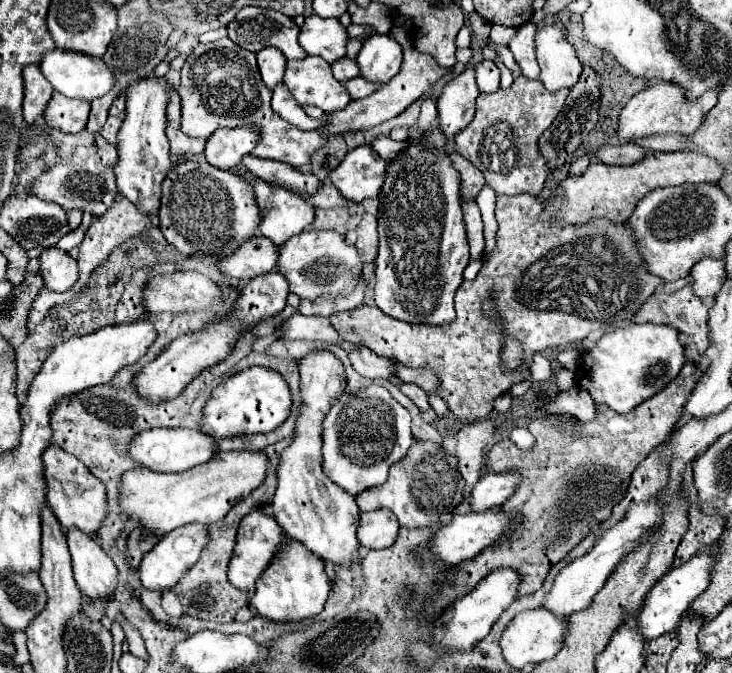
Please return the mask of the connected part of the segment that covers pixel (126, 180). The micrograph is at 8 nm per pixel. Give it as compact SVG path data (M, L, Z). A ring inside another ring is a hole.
M165 76L143 78L137 84L129 86L127 112L117 134L119 160L117 166L113 168L117 178L117 190L129 202L133 202L139 208L139 212L147 216L157 216L159 200L161 200L161 182L171 170L169 140L165 134L169 92L171 92L171 84L165 80Z

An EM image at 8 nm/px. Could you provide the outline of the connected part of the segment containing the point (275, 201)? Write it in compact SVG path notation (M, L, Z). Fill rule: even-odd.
M239 164L239 168L243 168L243 174L241 178L245 182L249 182L253 186L253 192L255 192L255 200L257 200L257 206L259 206L259 212L261 212L261 224L259 224L259 232L269 238L273 244L281 246L287 238L303 232L303 230L309 230L307 226L311 226L313 222L313 206L309 202L305 202L301 196L293 194L293 192L287 192L279 186L271 186L269 182L263 182L255 176L249 174L249 170Z

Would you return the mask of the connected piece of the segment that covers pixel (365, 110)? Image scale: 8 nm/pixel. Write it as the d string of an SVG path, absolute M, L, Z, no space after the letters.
M393 26L390 30L391 36L405 46L405 54L403 54L403 64L399 74L395 74L395 78L391 78L391 82L383 84L379 90L375 90L373 94L369 94L367 98L361 100L351 100L347 104L347 108L333 112L333 114L325 114L327 118L327 126L323 130L325 136L329 134L343 134L343 132L357 132L357 130L369 130L389 118L399 116L403 110L407 110L415 100L419 100L421 96L429 94L429 90L447 74L451 74L451 68L443 68L435 62L435 58L431 54L423 54L415 48L409 48L408 31L400 29L399 26Z

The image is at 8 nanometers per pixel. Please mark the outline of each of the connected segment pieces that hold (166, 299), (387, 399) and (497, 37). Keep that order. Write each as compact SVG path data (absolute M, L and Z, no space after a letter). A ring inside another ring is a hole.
M171 272L171 274L155 274L147 280L143 288L143 308L147 314L161 312L195 312L195 310L211 310L219 304L219 286L211 282L207 276L199 272Z
M369 386L357 394L343 394L323 420L323 472L351 496L381 486L389 468L413 444L411 416L383 386Z
M493 26L491 30L491 42L499 44L499 46L507 46L507 42L511 42L517 36L517 28L507 28L507 26Z

